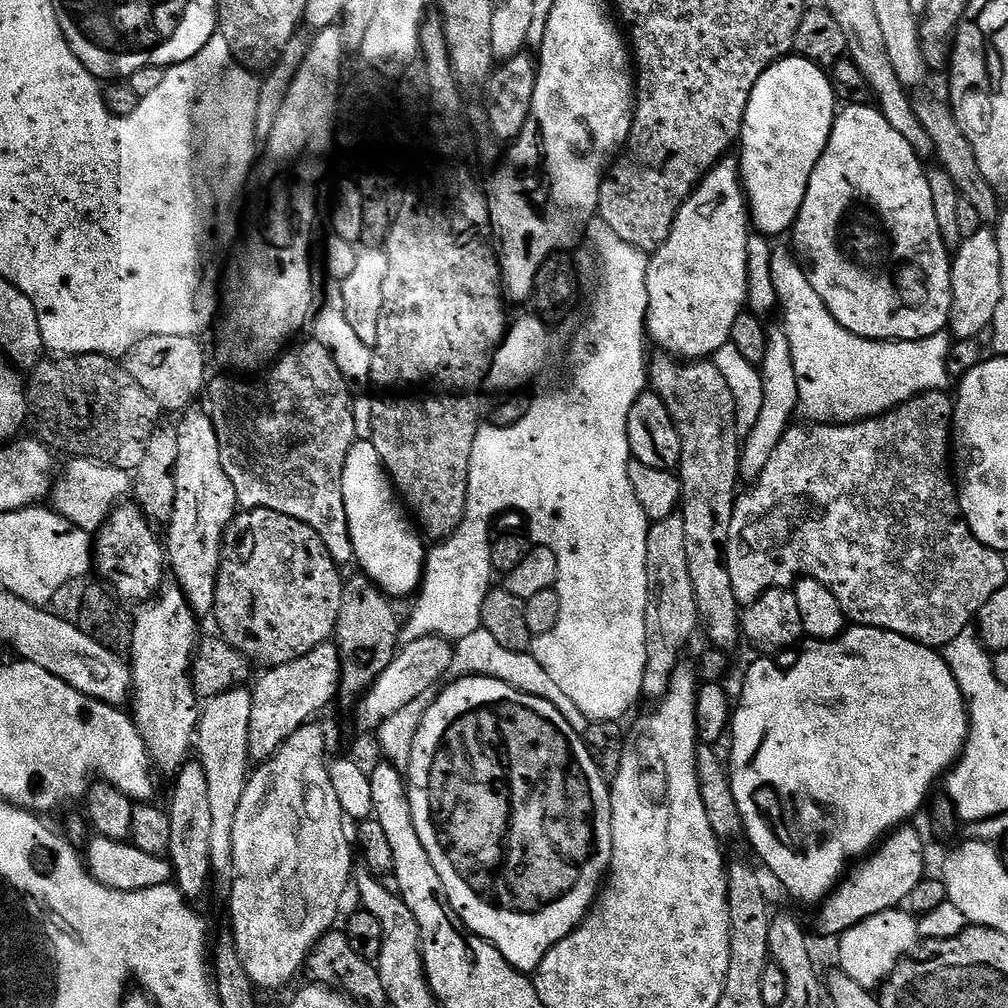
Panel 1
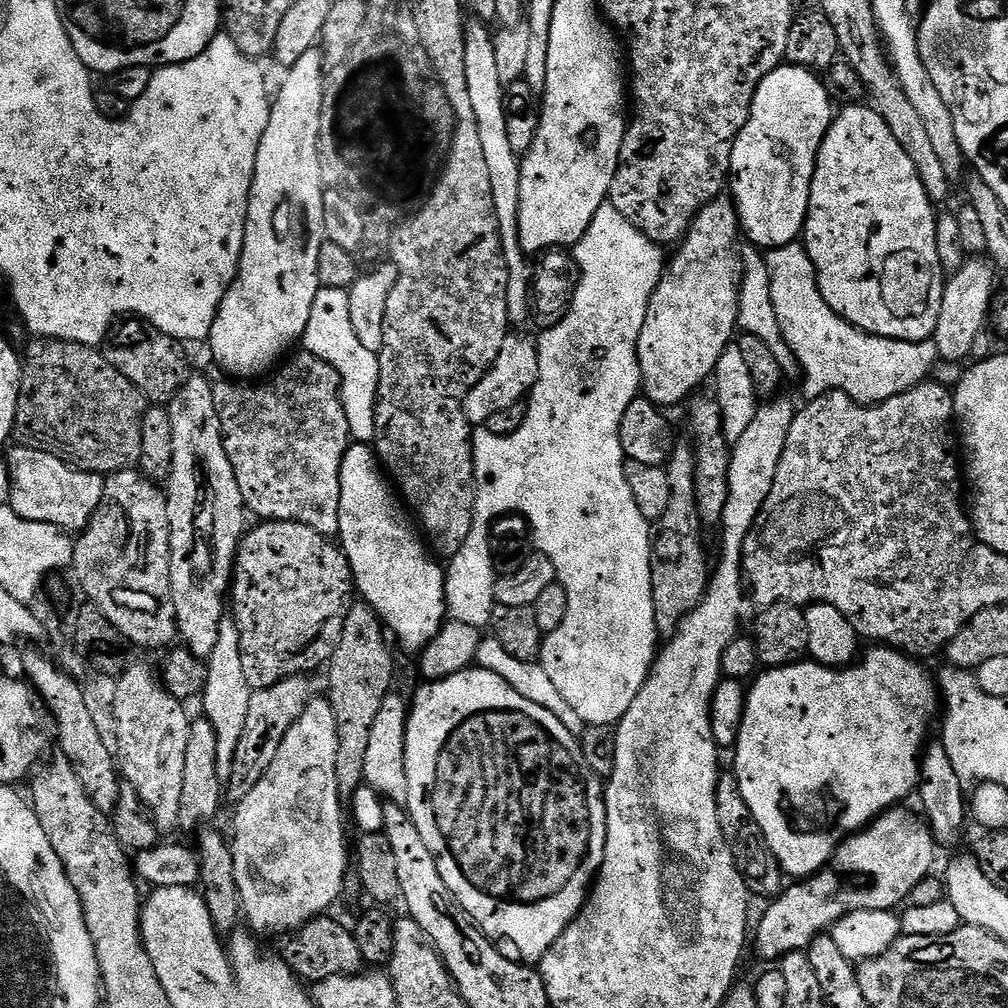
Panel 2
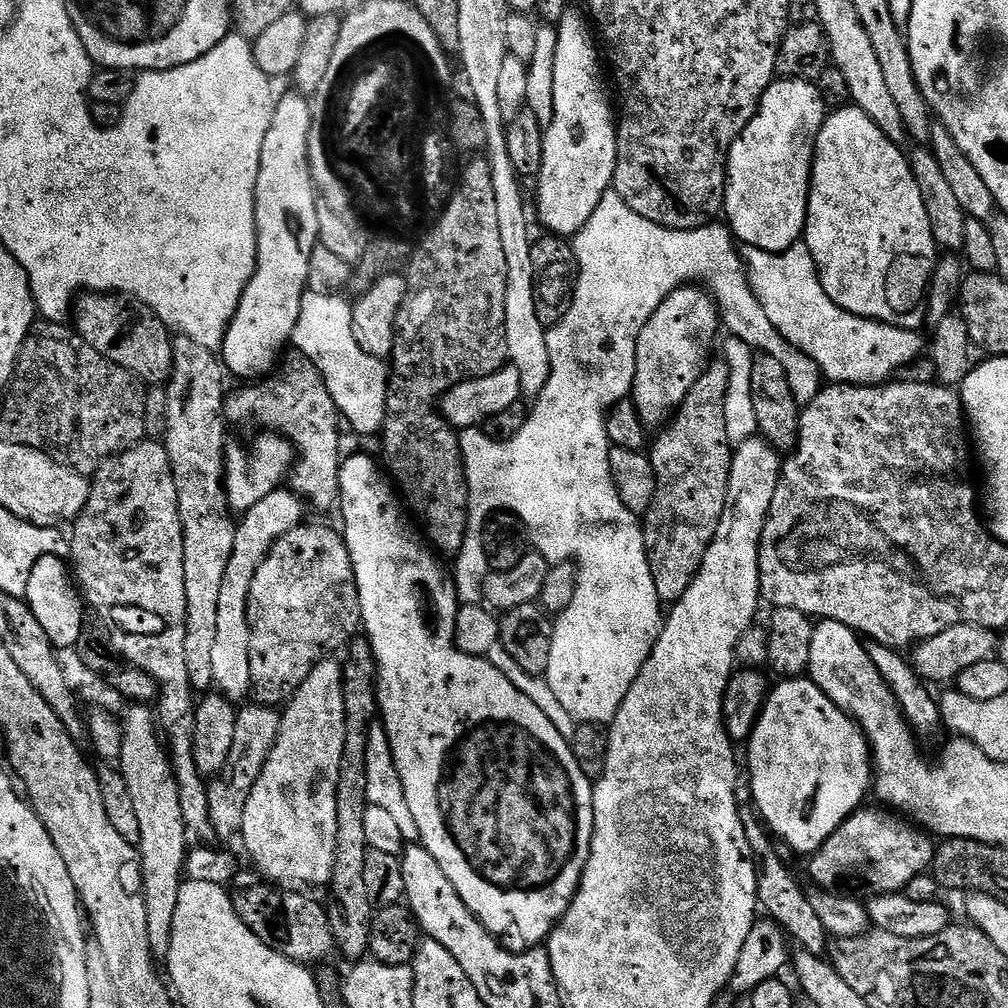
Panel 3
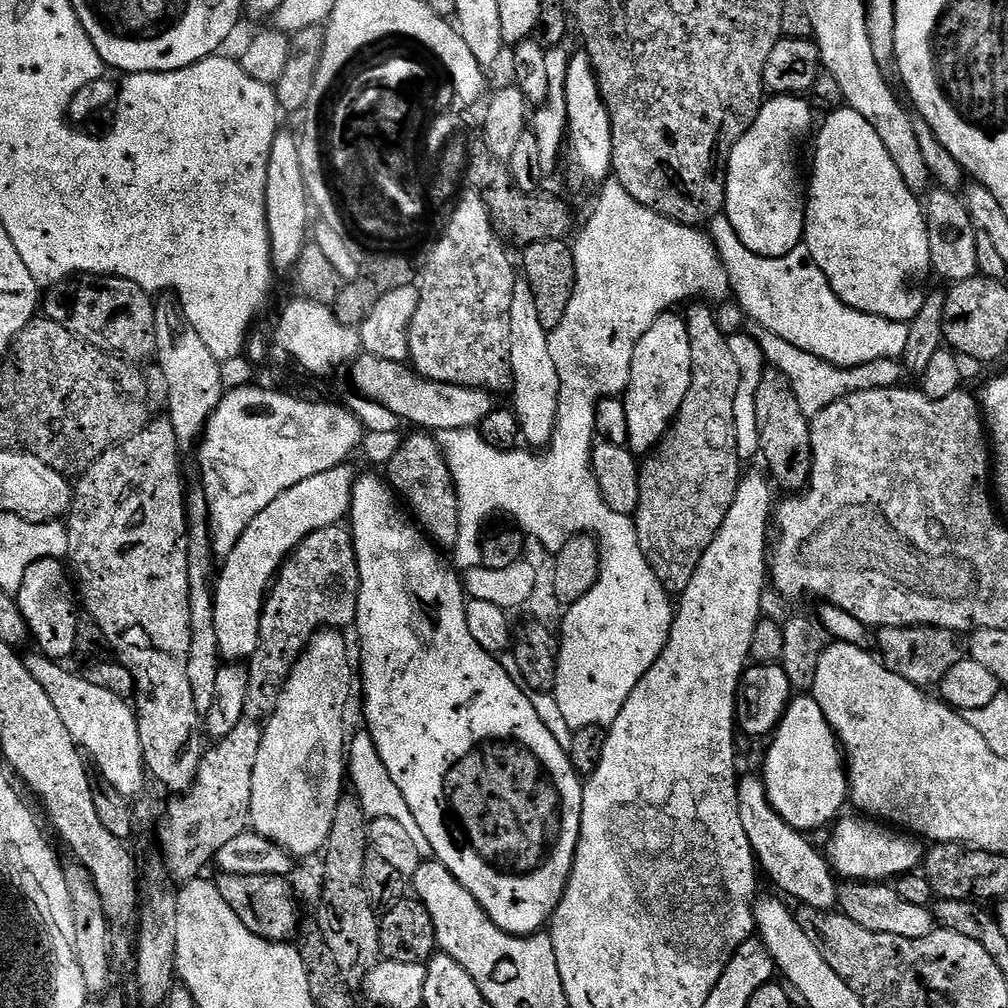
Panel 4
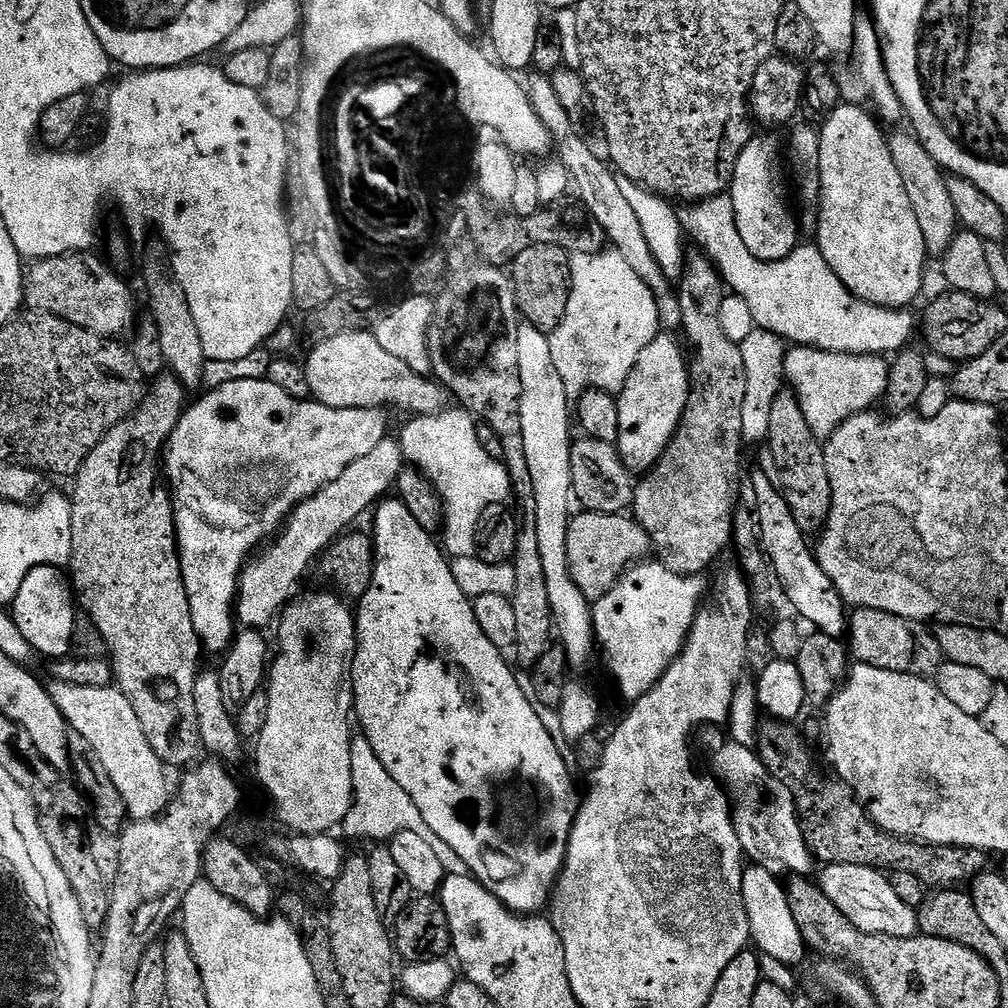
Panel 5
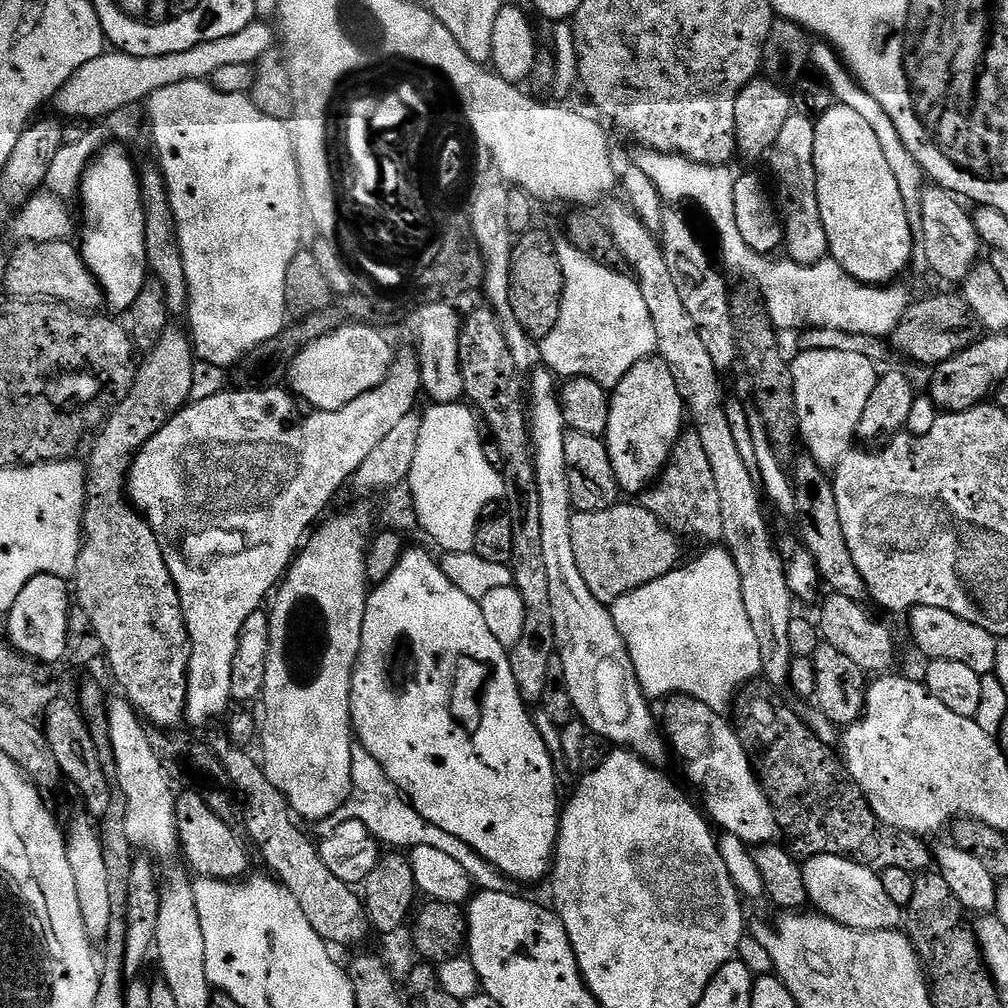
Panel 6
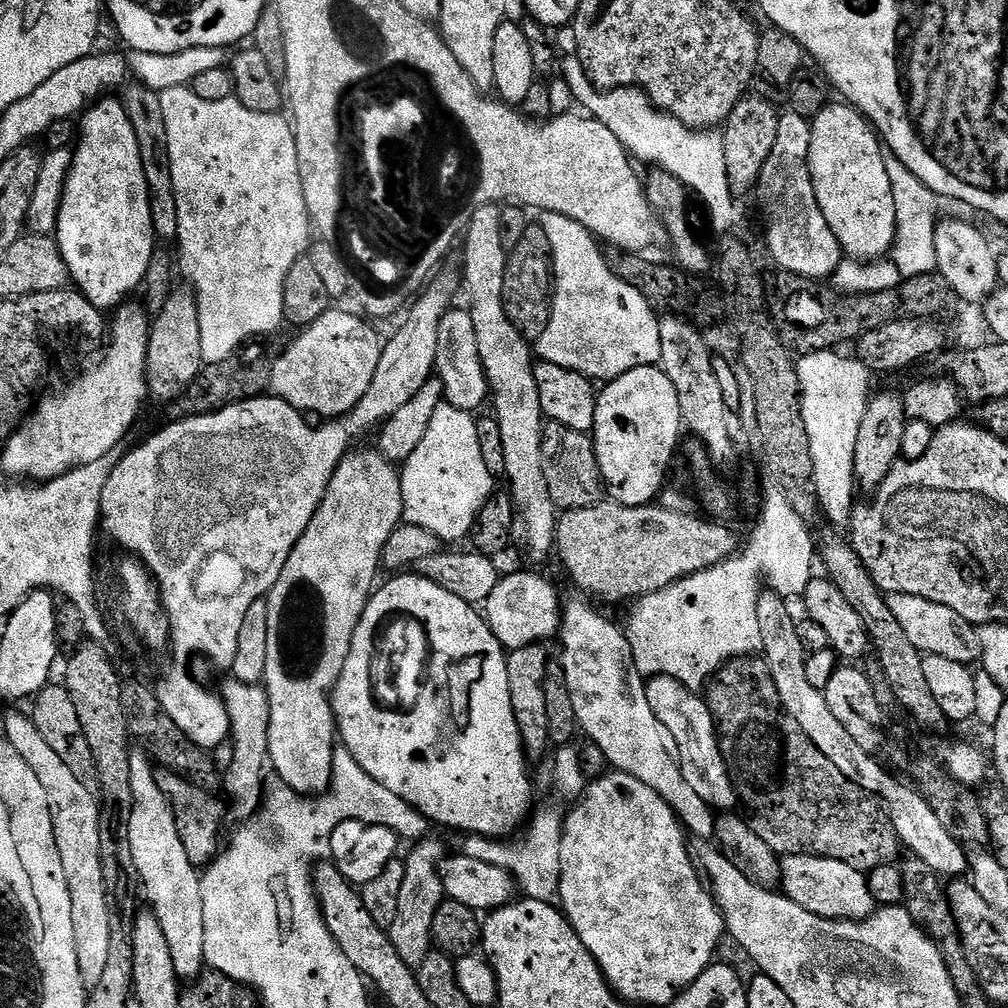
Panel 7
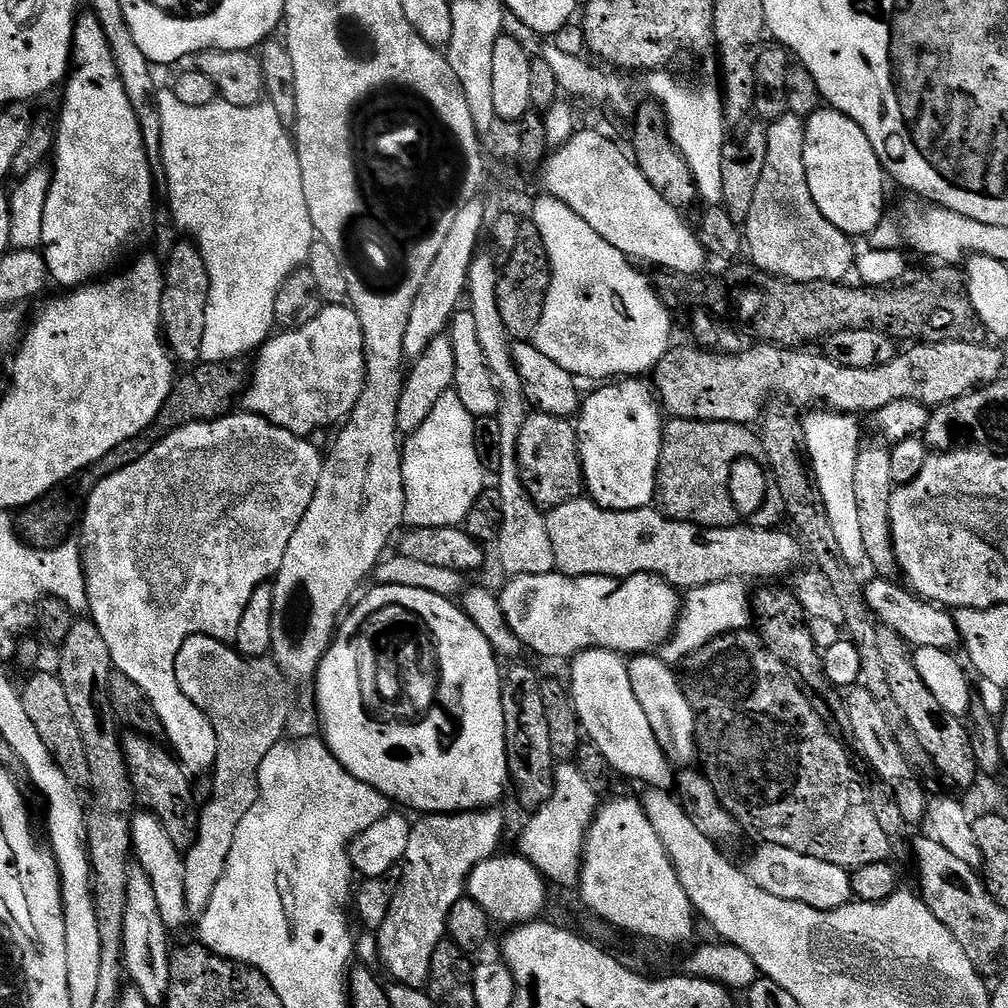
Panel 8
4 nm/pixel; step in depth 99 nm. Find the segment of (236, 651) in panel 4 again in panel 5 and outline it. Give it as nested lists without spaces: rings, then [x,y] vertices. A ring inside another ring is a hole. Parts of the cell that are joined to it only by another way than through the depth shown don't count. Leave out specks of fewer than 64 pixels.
[[[385,438],[378,442],[378,446],[374,446],[374,450],[370,450],[370,454],[366,454],[366,458],[350,462],[350,466],[346,466],[346,470],[342,470],[342,474],[338,474],[334,482],[318,490],[318,494],[302,501],[288,517],[275,539],[245,563],[236,594],[235,619],[239,623],[241,620],[244,628],[267,629],[267,624],[271,620],[273,623],[285,605],[293,599],[297,591],[296,583],[307,574],[308,567],[311,564],[313,567],[317,557],[338,537],[344,535],[346,530],[351,529],[355,525],[352,523],[368,507],[369,511],[395,489],[396,480],[405,467],[406,461],[399,439]]]

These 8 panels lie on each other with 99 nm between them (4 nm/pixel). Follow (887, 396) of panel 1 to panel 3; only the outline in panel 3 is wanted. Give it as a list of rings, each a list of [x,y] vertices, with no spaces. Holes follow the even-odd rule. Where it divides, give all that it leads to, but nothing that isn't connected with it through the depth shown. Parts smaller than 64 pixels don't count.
[[[797,242],[793,248],[787,248],[784,252],[745,247],[742,255],[748,269],[748,281],[752,283],[756,297],[762,302],[762,308],[769,315],[770,322],[774,322],[778,334],[782,334],[782,338],[802,350],[802,354],[809,356],[829,381],[837,384],[882,384],[891,381],[895,372],[897,375],[905,366],[921,359],[923,352],[920,351],[923,348],[925,351],[926,340],[925,337],[924,340],[920,337],[919,331],[880,324],[876,320],[867,320],[839,308],[830,294],[822,290],[814,258],[802,242]]]

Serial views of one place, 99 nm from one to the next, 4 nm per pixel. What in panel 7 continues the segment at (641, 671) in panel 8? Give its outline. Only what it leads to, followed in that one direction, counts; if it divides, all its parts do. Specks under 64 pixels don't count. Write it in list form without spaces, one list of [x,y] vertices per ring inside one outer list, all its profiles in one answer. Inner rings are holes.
[[[653,676],[645,683],[645,688],[654,716],[674,735],[678,744],[682,774],[685,775],[686,782],[714,810],[728,812],[735,809],[739,796],[721,752],[716,724],[707,701],[697,691],[669,676]]]

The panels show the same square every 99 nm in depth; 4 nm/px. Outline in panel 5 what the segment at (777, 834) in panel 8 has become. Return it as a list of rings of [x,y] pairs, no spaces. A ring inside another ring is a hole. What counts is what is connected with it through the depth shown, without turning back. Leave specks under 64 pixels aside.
[[[765,719],[756,733],[755,751],[773,781],[789,780],[792,783],[792,796],[796,799],[794,811],[799,816],[802,834],[813,857],[819,863],[821,860],[821,865],[849,864],[878,868],[885,874],[914,874],[914,878],[918,878],[928,890],[959,889],[989,867],[989,857],[977,848],[925,844],[880,831],[843,780],[832,774],[823,776],[816,769],[812,752],[796,727],[792,722]]]

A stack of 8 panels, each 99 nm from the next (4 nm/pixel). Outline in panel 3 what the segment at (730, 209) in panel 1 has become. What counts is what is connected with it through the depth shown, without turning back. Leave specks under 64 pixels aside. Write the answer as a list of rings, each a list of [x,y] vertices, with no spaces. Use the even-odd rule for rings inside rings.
[[[685,286],[674,290],[664,299],[662,306],[658,306],[658,310],[650,314],[650,322],[646,322],[646,326],[642,326],[642,334],[638,334],[636,377],[630,393],[630,399],[635,404],[644,424],[655,426],[671,421],[686,396],[690,394],[690,390],[703,376],[710,360],[708,348],[715,346],[716,335],[719,332],[722,332],[720,309],[717,308],[716,301],[711,295],[700,286]]]

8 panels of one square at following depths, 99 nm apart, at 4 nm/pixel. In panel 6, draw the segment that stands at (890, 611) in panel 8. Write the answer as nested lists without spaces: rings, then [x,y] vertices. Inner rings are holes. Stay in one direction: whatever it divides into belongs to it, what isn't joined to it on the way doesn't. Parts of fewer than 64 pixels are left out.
[[[938,606],[913,608],[907,620],[908,628],[912,631],[912,640],[924,658],[963,662],[980,677],[995,673],[998,640],[990,634],[990,630],[982,630],[982,626],[974,626],[974,622],[966,622],[966,618],[958,618],[958,614],[950,614],[950,610],[938,610]]]

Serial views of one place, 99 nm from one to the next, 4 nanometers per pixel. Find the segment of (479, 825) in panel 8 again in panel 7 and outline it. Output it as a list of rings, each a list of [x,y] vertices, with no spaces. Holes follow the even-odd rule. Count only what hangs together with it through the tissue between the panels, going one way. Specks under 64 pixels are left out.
[[[424,840],[406,856],[406,878],[402,882],[402,898],[398,898],[398,918],[394,918],[390,935],[394,950],[398,950],[398,958],[402,958],[402,962],[409,964],[413,970],[419,968],[433,947],[434,914],[438,914],[438,906],[446,899],[444,879],[440,876],[445,856],[444,844],[440,840]]]

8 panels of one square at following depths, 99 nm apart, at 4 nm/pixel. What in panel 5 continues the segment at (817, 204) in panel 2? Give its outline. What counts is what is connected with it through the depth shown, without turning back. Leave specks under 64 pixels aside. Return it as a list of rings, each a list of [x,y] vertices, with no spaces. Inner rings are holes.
[[[841,103],[839,108],[827,113],[825,120],[828,121],[824,128],[819,129],[822,190],[814,243],[822,258],[826,258],[830,270],[838,274],[842,286],[846,286],[846,290],[850,290],[859,300],[883,308],[907,309],[912,306],[908,304],[915,302],[924,284],[924,260],[929,259],[929,254],[922,238],[922,229],[918,226],[918,218],[914,218],[910,198],[902,187],[902,174],[898,174],[894,158],[890,158],[888,136],[880,130],[881,125],[873,113],[864,110],[858,104]]]

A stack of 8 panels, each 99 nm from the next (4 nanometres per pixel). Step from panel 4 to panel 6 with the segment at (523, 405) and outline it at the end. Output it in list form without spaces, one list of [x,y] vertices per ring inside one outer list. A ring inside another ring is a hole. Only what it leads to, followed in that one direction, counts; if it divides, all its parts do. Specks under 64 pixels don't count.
[[[540,366],[531,373],[530,379],[532,379],[530,431],[536,461],[536,477],[538,478],[542,551],[546,562],[548,584],[550,585],[550,606],[554,610],[556,651],[562,658],[562,666],[564,667],[562,682],[568,688],[575,715],[579,717],[589,733],[602,736],[613,745],[623,746],[625,749],[643,756],[649,762],[664,766],[668,760],[668,754],[670,756],[670,748],[666,743],[665,733],[659,727],[656,729],[658,720],[657,717],[656,720],[652,717],[653,705],[640,688],[632,659],[626,650],[626,642],[622,638],[622,634],[618,634],[618,626],[614,626],[614,618],[609,605],[598,602],[598,598],[594,598],[594,594],[590,594],[590,586],[586,586],[586,581],[583,580],[582,573],[578,570],[578,561],[574,559],[574,541],[570,538],[570,522],[572,521],[574,505],[570,494],[568,467],[566,466],[566,425],[560,405],[557,377],[549,372],[547,367]]]

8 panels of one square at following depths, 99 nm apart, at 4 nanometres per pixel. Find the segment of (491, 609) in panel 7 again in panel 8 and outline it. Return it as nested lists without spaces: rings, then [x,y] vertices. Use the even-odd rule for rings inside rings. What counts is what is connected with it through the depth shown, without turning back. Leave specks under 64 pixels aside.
[[[554,571],[544,575],[513,576],[507,582],[509,584],[505,586],[504,592],[499,593],[499,597],[510,630],[519,638],[525,649],[530,648],[544,658],[556,660],[568,660],[588,648],[595,647],[621,654],[649,653],[657,646],[663,645],[672,635],[682,607],[682,596],[677,589],[660,577],[648,574],[628,577],[621,583],[620,592],[615,598],[608,597],[606,604],[604,601],[594,602],[592,608],[590,604],[586,604],[584,608],[584,582],[580,582],[580,576],[566,576]]]

